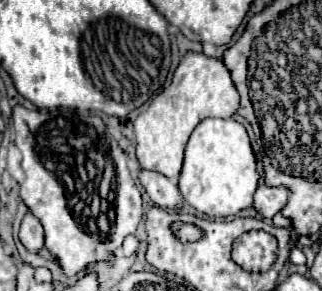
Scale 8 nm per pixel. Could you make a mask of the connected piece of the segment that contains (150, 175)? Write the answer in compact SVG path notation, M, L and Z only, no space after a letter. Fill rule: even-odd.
M139 167L139 181L157 207L163 207L163 209L183 207L183 199L179 195L179 187L175 179L169 179L157 171L147 171Z

